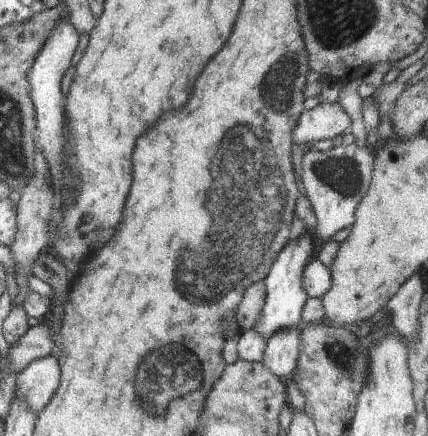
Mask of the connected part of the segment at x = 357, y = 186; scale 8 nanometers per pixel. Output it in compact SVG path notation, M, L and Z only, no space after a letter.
M356 142L343 143L332 149L324 146L306 148L301 163L302 183L318 219L315 229L320 241L330 241L340 229L354 223L356 208L370 187L374 157L374 151L358 147Z

